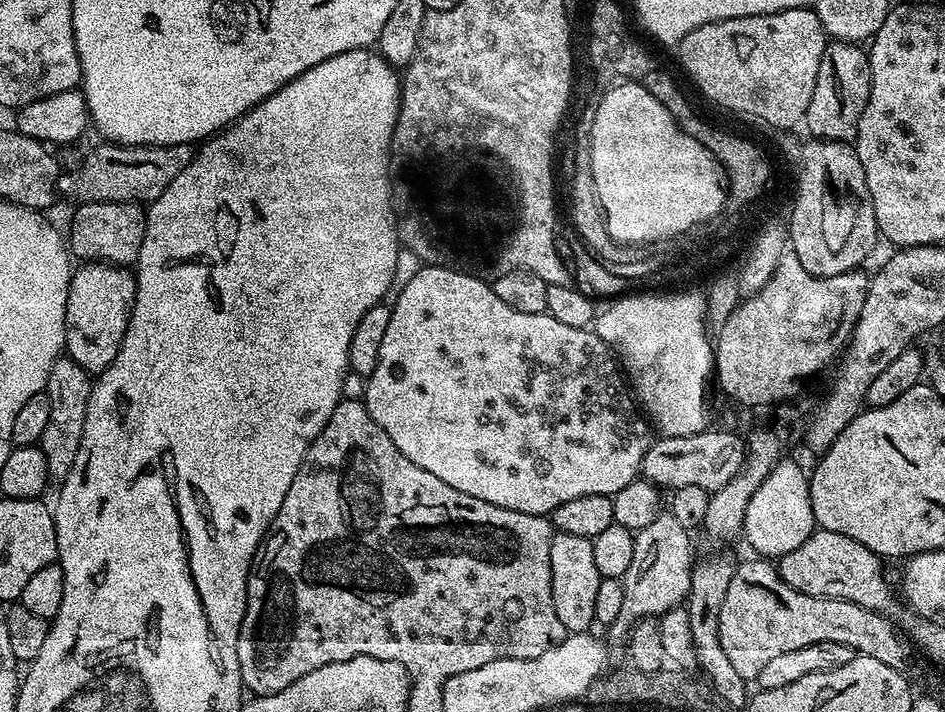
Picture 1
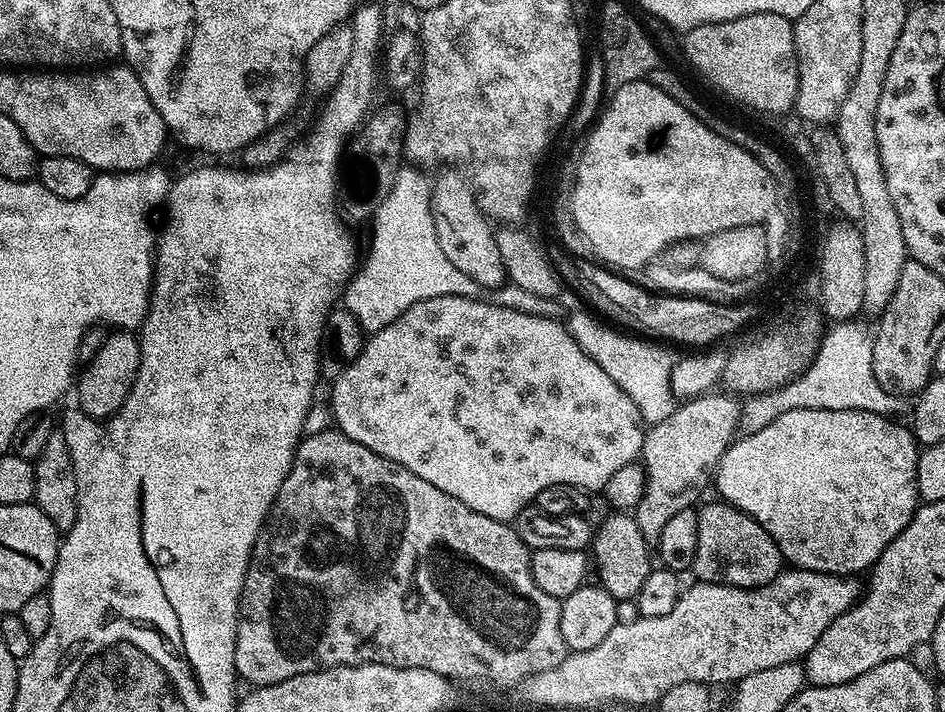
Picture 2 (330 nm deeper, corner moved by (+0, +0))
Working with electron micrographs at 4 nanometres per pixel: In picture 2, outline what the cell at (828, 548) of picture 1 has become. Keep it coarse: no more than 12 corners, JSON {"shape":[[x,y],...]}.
{"shape":[[734,505],[698,511],[691,575],[766,586],[786,564]]}

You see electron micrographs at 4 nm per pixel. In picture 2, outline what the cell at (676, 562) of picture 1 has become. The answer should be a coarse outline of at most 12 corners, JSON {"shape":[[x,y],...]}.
{"shape":[[735,395],[685,400],[645,431],[634,515],[655,542],[693,507],[740,427]]}

